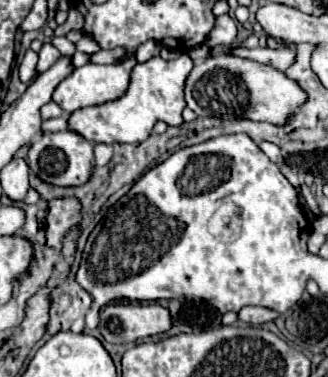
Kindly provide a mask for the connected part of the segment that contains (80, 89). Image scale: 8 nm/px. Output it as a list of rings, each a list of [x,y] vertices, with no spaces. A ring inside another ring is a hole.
[[[132,56],[132,58],[126,58],[124,62],[112,64],[112,66],[86,64],[82,68],[76,68],[74,74],[64,78],[56,86],[56,90],[52,94],[52,100],[68,114],[78,110],[78,108],[84,108],[84,106],[96,106],[96,104],[104,104],[104,102],[116,100],[116,98],[120,98],[126,92],[126,86],[128,86],[128,80],[130,80],[130,70],[134,68],[134,64],[136,64],[136,58]]]

